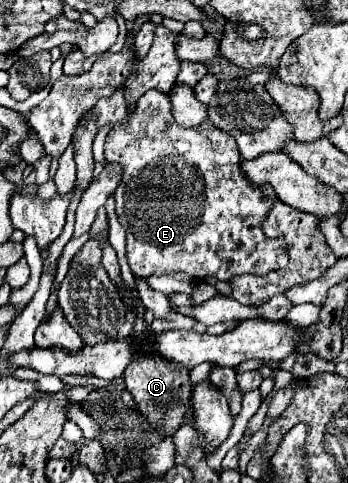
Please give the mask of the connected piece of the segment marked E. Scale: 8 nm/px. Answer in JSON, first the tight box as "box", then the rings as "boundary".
{"box":[104,92,289,282],"boundary":[[[145,92],[129,122],[110,130],[104,154],[108,162],[117,161],[123,168],[121,186],[114,193],[115,212],[127,232],[127,260],[133,274],[163,276],[185,272],[201,282],[207,276],[215,276],[217,280],[231,280],[239,274],[265,276],[289,264],[287,244],[263,232],[263,220],[277,200],[275,192],[267,186],[251,186],[245,180],[239,168],[239,148],[223,130],[211,122],[195,128],[175,124],[167,94]]]}

